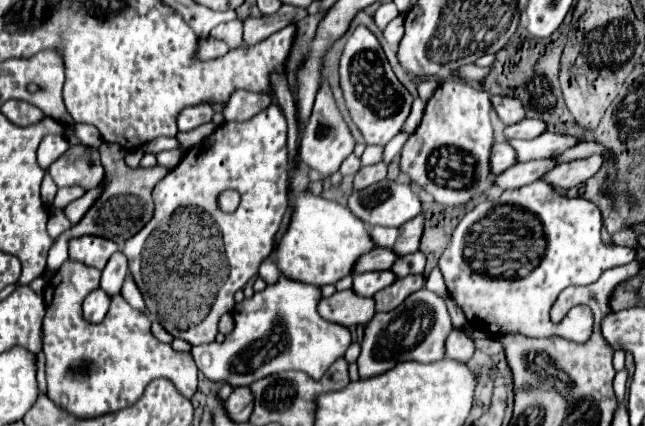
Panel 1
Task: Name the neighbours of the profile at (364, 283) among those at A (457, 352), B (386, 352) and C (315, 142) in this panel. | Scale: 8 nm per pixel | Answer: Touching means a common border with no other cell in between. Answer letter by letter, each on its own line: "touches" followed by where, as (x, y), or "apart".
A: apart
B: apart
C: apart

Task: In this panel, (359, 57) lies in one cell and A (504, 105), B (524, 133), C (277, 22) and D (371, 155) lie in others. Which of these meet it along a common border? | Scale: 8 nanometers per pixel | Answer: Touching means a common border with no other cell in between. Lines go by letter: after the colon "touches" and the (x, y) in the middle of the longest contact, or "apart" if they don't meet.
A: apart
B: apart
C: apart
D: touches (376, 144)

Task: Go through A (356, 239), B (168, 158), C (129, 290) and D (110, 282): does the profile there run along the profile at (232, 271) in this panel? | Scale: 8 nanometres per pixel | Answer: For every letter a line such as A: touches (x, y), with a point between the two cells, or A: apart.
A: touches (286, 187)
B: touches (179, 161)
C: touches (139, 289)
D: touches (127, 259)

